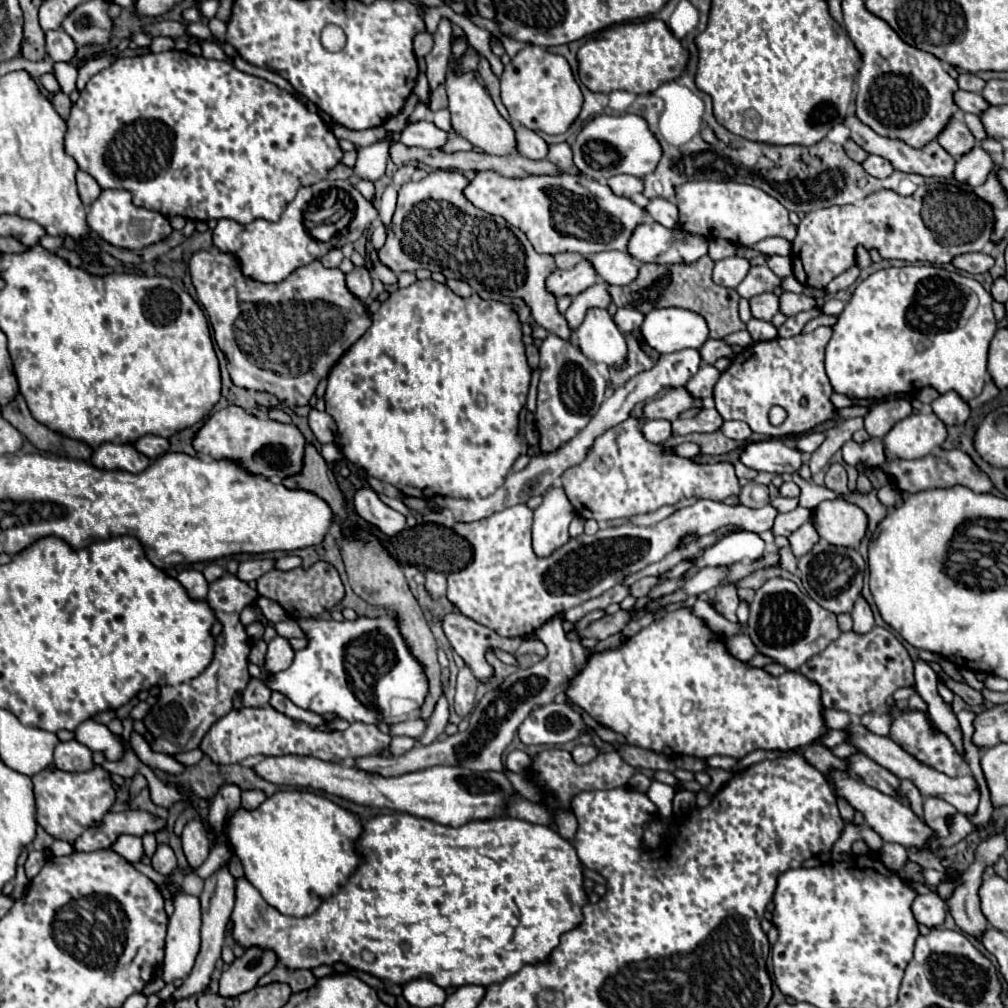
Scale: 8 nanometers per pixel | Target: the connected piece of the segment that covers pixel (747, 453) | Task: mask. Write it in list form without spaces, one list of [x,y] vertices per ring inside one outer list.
[[[765,440],[749,444],[741,454],[741,462],[757,472],[763,470],[773,474],[793,474],[803,466],[803,452],[787,446],[781,440]]]

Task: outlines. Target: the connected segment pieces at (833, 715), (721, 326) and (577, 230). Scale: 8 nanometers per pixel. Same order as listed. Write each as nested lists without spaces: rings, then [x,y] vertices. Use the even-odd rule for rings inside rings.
[[[825,710],[825,722],[829,722],[829,728],[845,728],[853,720],[843,710]]]
[[[701,256],[697,262],[689,266],[661,266],[661,264],[641,264],[641,274],[629,286],[611,286],[611,298],[621,308],[635,308],[641,312],[651,312],[653,308],[687,308],[701,314],[711,330],[711,338],[725,338],[733,332],[745,330],[745,322],[739,318],[739,294],[733,288],[725,288],[713,282],[713,260],[709,256]]]
[[[477,172],[475,180],[465,188],[465,196],[487,214],[501,216],[517,226],[539,254],[597,254],[603,250],[627,250],[635,228],[641,226],[647,216],[645,208],[629,198],[615,196],[609,186],[575,174],[513,180],[493,172]]]

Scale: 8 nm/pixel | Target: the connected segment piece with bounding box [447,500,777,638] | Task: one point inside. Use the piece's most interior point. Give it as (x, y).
(507, 588)

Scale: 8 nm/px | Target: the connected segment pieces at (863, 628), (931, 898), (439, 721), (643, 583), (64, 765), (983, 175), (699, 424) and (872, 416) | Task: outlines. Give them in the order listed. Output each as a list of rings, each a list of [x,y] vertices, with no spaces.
[[[859,598],[855,602],[855,608],[851,610],[851,616],[853,616],[853,632],[855,634],[867,634],[875,626],[871,608],[863,598]]]
[[[931,892],[927,896],[917,896],[915,898],[913,914],[915,914],[919,924],[925,924],[927,928],[937,928],[945,922],[947,906],[945,906],[945,900],[939,894]]]
[[[441,696],[441,700],[437,702],[437,706],[435,706],[435,712],[433,712],[433,716],[427,720],[427,730],[425,730],[425,734],[421,736],[421,744],[423,746],[429,746],[429,744],[433,744],[435,742],[435,738],[439,736],[439,734],[443,734],[445,732],[445,724],[447,724],[447,720],[449,720],[449,710],[447,710],[447,700],[445,700],[445,696]]]
[[[647,576],[647,578],[641,578],[637,580],[635,584],[629,586],[629,592],[633,598],[641,598],[641,596],[647,596],[657,584],[661,584],[663,580],[659,576]]]
[[[77,740],[59,742],[55,748],[55,768],[65,772],[87,772],[93,768],[91,750]]]
[[[977,144],[969,154],[963,154],[961,158],[957,158],[953,176],[963,184],[979,186],[987,180],[987,176],[993,172],[993,168],[995,166],[993,166],[989,152],[985,152],[981,148],[981,144]]]
[[[701,408],[697,416],[673,422],[673,436],[691,434],[691,432],[713,434],[713,432],[719,432],[721,426],[723,426],[723,418],[721,418],[721,414],[715,408],[711,408],[711,410]]]
[[[895,398],[889,402],[881,402],[865,416],[865,430],[871,438],[883,438],[899,420],[907,418],[913,412],[911,402],[903,398]]]

